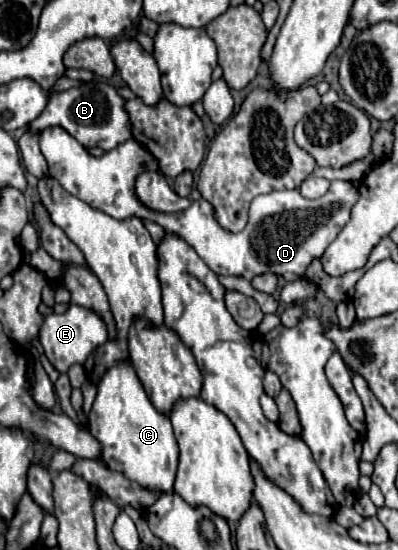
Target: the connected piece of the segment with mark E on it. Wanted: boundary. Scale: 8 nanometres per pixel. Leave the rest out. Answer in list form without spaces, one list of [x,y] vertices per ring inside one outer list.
[[[69,304],[69,308],[63,314],[49,314],[49,316],[45,316],[45,320],[41,324],[41,330],[39,330],[39,340],[43,344],[45,356],[49,358],[49,362],[59,372],[67,372],[69,366],[73,366],[73,364],[85,364],[87,356],[95,348],[105,344],[107,338],[109,338],[107,324],[99,316],[99,312],[95,312],[91,308],[77,306],[77,304]]]

